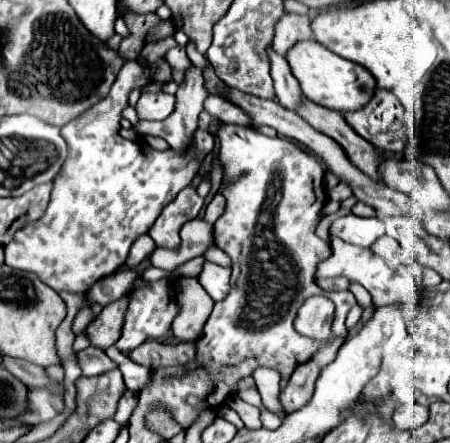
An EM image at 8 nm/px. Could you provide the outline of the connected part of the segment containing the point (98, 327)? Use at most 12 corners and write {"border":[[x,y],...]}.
{"border":[[129,296],[107,304],[87,326],[89,342],[107,350],[119,340]]}

